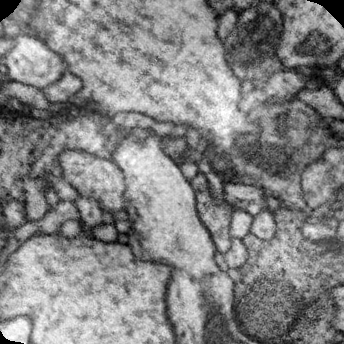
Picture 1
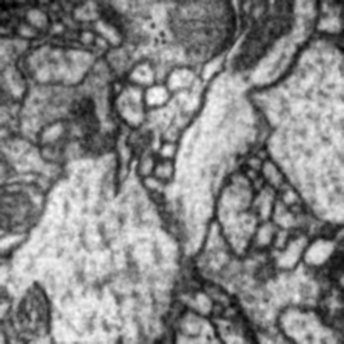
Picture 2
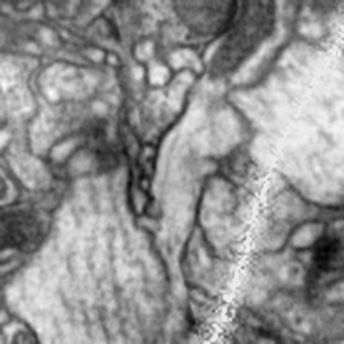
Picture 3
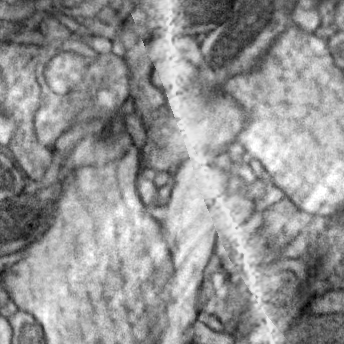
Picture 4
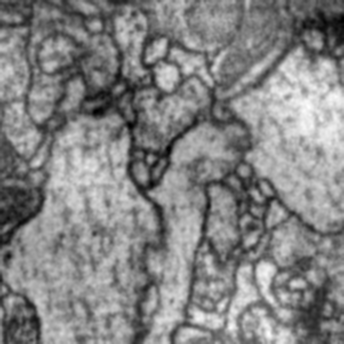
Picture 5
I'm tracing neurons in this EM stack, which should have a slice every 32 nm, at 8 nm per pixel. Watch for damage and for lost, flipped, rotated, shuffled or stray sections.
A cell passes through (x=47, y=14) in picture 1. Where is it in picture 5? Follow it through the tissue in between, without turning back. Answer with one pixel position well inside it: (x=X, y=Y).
(x=78, y=261)

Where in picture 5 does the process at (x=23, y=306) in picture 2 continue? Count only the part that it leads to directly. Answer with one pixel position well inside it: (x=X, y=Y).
(x=22, y=328)

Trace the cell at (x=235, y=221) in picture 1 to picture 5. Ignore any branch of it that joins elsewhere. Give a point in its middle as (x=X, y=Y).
(x=167, y=77)

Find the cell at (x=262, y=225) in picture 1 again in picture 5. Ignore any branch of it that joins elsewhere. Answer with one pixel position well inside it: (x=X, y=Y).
(x=157, y=49)

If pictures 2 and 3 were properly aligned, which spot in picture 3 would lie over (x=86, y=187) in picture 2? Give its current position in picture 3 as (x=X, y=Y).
(x=97, y=205)

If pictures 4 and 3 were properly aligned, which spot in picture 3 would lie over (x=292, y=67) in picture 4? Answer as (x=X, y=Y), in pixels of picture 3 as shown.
(x=296, y=79)

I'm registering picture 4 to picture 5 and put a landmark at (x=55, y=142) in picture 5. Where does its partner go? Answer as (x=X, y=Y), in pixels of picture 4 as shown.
(x=63, y=161)

